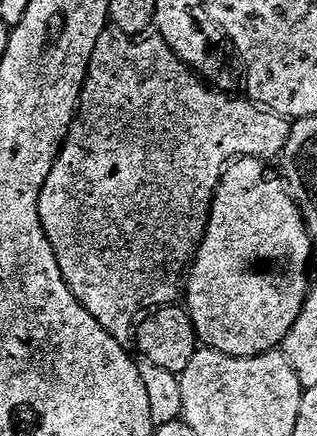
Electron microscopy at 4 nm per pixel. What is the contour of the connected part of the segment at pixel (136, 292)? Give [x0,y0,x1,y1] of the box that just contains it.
[38,32,290,343]

